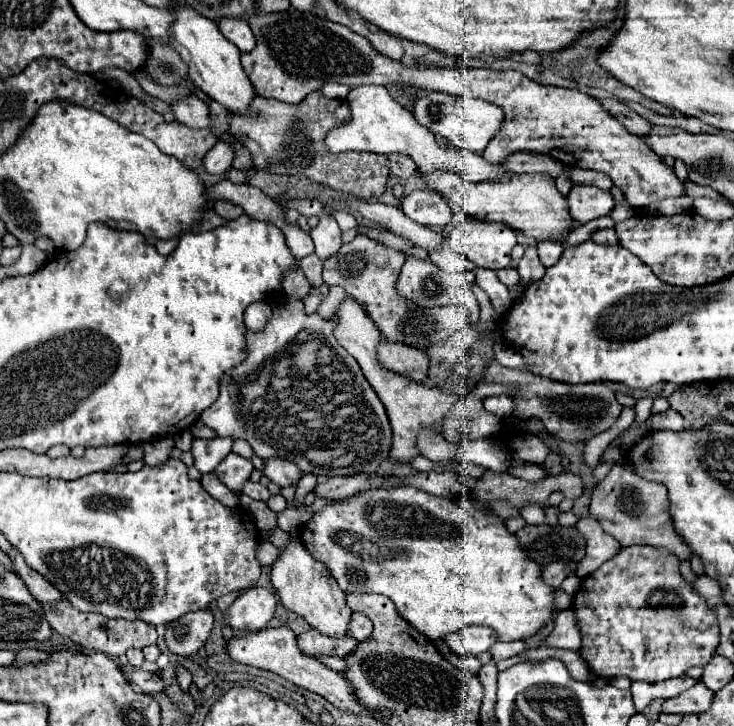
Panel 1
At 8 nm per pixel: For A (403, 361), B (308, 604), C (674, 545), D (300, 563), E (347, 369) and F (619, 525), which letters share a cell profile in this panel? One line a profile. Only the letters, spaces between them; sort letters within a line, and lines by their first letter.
A
B D
C F
E

